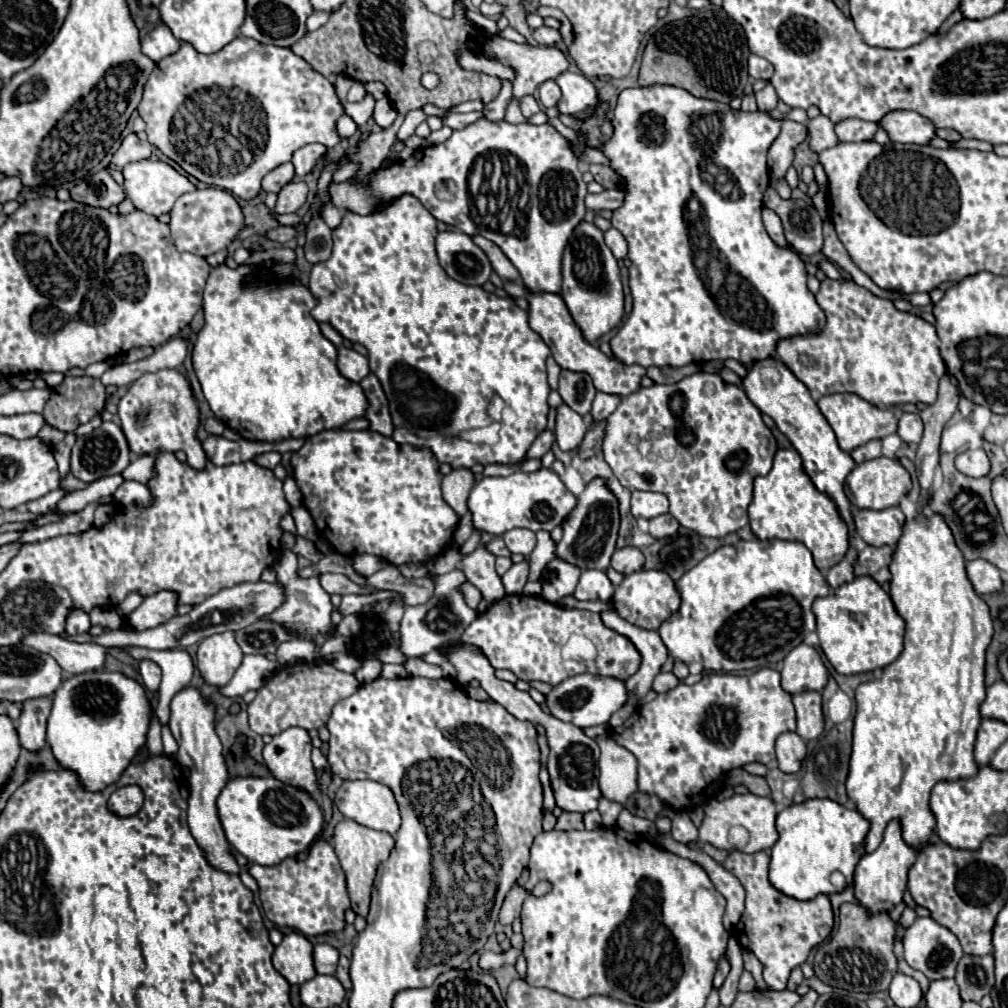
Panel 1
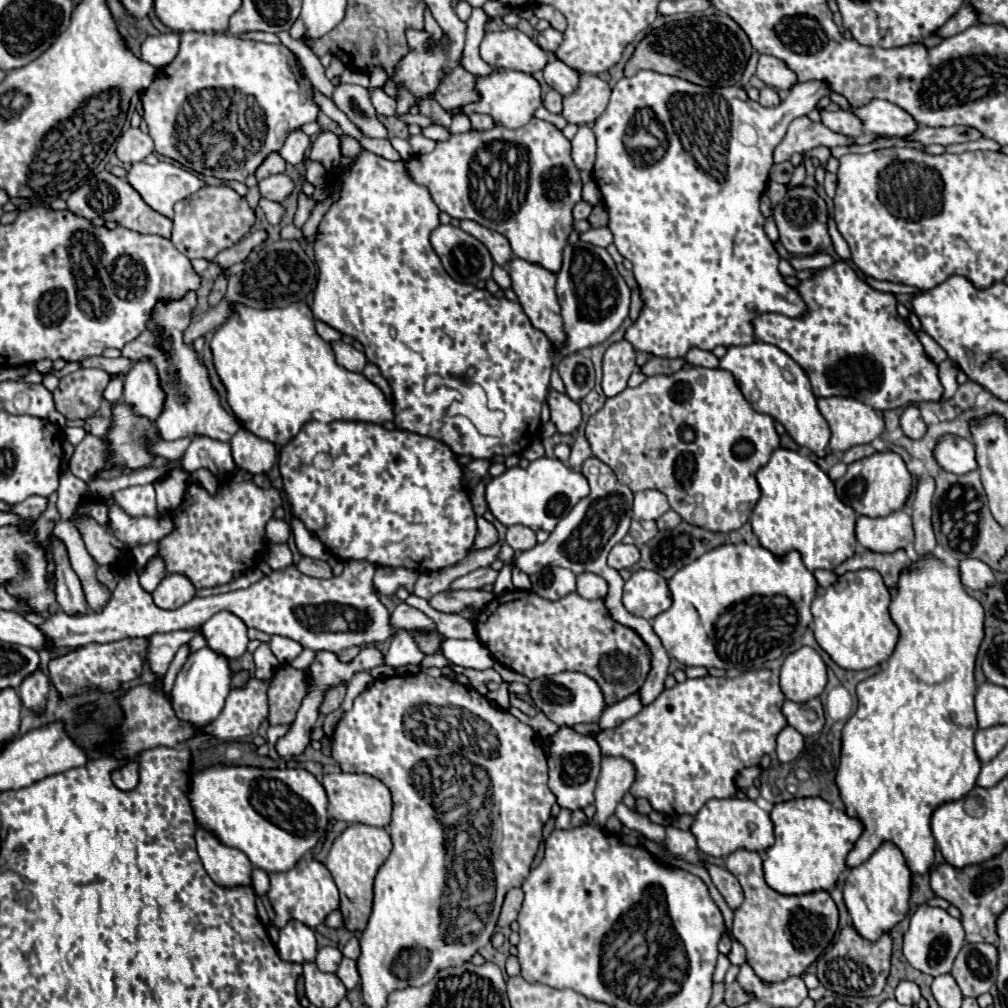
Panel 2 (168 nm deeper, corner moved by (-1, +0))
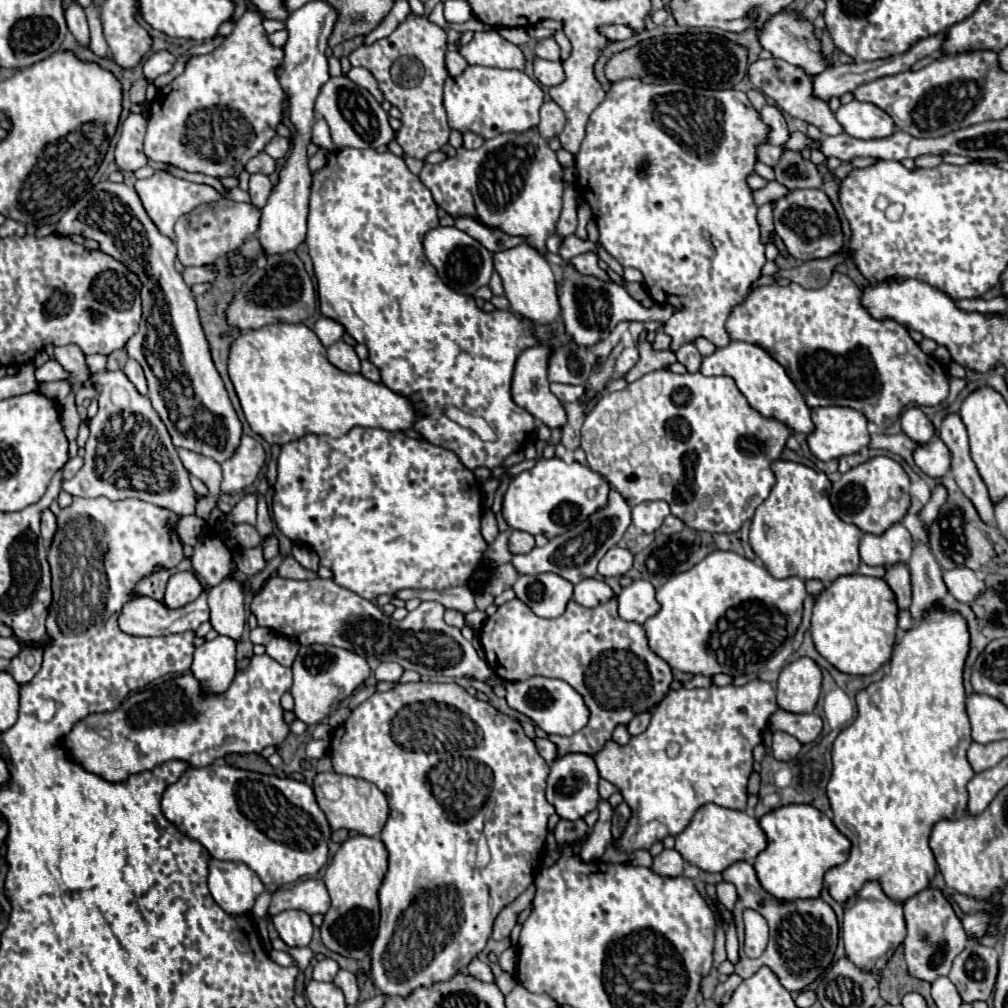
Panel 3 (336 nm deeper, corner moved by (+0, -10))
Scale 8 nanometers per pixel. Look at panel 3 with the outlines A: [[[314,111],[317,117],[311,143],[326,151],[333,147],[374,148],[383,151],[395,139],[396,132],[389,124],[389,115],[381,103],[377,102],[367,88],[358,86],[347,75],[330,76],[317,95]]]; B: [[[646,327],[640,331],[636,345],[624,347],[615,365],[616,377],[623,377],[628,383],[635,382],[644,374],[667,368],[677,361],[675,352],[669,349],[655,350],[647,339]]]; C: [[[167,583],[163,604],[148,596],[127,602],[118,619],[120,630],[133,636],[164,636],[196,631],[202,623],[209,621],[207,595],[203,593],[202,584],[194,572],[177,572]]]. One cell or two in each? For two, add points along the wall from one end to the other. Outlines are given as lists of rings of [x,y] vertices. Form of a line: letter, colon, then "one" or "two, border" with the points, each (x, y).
A: two, border (317, 117), (322, 118), (327, 124), (331, 141), (335, 146)
B: two, border (636, 344), (638, 357), (631, 368), (622, 376)
C: two, border (202, 593), (179, 607), (168, 607), (164, 602)

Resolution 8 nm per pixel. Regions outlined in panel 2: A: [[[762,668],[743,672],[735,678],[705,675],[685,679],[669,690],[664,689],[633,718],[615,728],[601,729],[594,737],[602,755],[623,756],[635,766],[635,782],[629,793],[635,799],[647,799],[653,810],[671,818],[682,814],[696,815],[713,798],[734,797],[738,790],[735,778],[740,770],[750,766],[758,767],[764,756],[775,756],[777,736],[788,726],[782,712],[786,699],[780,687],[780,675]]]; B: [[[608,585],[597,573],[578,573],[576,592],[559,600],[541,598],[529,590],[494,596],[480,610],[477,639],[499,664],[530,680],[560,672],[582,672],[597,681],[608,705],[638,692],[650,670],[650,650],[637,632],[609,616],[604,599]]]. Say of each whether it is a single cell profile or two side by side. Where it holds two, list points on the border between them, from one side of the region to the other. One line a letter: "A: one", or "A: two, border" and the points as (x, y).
A: one
B: two, border (575, 593), (586, 599), (603, 599)

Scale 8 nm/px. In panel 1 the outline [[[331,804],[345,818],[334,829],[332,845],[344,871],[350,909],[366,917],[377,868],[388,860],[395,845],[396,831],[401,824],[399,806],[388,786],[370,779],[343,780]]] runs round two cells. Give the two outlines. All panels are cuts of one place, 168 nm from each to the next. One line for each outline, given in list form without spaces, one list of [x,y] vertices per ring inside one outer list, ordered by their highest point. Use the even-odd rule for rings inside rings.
[[[343,780],[342,786],[336,790],[336,796],[331,804],[338,808],[345,819],[354,820],[367,828],[388,832],[392,837],[395,837],[401,824],[399,806],[394,793],[388,786],[375,782],[375,780]]]
[[[344,819],[334,829],[332,845],[344,871],[350,909],[356,915],[366,917],[369,913],[372,884],[377,868],[383,861],[388,860],[395,845],[395,837],[388,832],[367,828],[354,820]]]

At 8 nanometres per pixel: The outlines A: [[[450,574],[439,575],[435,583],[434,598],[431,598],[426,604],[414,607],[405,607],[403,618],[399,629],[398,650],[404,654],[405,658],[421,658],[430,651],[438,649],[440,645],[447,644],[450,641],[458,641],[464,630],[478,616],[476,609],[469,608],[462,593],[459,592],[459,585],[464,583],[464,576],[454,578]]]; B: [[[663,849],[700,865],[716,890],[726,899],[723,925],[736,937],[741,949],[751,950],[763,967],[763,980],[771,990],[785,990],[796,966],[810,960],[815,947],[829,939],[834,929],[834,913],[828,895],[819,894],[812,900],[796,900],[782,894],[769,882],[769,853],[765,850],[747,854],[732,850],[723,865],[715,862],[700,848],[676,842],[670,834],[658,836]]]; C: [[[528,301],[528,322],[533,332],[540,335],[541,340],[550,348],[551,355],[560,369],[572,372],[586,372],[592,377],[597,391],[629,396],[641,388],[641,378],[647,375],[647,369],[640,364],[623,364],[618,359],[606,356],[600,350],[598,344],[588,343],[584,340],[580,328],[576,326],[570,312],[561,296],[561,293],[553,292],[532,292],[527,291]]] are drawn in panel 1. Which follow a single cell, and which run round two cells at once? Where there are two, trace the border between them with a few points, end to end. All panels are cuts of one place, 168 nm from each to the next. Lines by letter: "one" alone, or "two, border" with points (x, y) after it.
A: one
B: two, border (723, 865), (740, 882), (744, 891), (744, 909), (732, 932)
C: one

